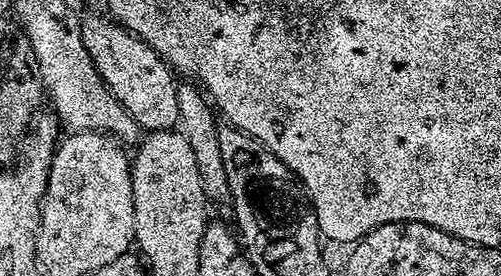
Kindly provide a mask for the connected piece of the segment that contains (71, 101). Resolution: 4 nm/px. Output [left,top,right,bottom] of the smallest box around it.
[27,30,138,139]

